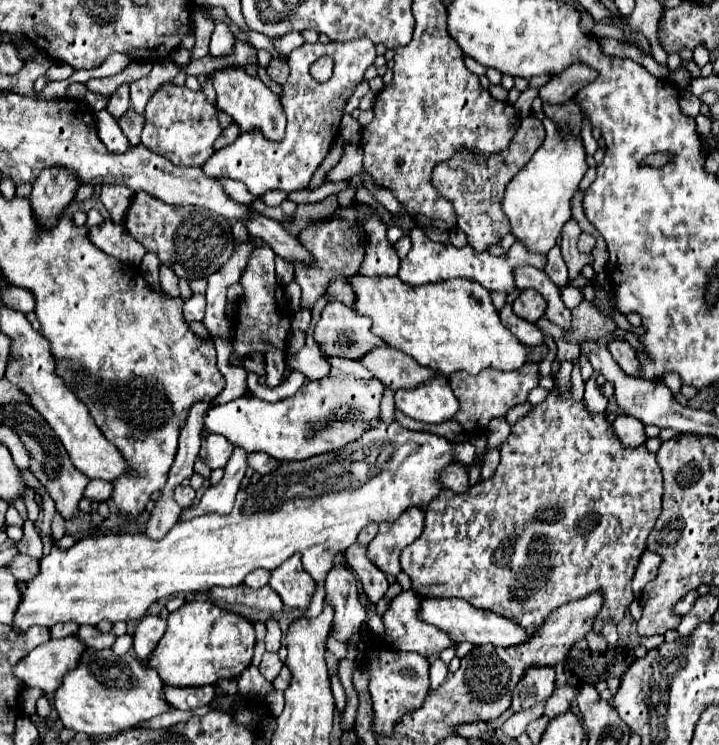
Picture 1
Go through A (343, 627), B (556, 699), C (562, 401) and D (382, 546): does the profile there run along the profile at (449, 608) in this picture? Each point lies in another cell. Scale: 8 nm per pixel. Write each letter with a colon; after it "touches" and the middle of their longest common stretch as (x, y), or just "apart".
A: apart
B: apart
C: touches (481, 609)
D: apart

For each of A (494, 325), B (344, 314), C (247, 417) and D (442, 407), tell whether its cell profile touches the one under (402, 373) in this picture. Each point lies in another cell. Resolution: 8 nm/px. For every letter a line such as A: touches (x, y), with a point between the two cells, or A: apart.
A: touches (413, 358)
B: touches (371, 350)
C: touches (379, 379)
D: touches (416, 387)

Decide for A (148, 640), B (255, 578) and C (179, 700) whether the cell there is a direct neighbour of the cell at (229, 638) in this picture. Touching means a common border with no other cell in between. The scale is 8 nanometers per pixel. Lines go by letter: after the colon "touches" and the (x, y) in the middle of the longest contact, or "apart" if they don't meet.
A: touches (159, 640)
B: apart
C: touches (187, 686)

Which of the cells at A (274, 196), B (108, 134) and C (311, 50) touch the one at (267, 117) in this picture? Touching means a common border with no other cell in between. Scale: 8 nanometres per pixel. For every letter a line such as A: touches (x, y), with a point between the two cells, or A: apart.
A: apart
B: apart
C: touches (266, 137)

